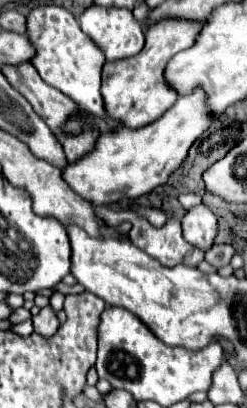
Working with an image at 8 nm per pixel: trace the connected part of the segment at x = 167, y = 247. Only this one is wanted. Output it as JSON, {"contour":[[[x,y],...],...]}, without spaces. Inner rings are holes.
{"contour":[[[93,206],[96,215],[103,219],[108,226],[117,226],[125,221],[131,222],[131,224],[133,224],[131,234],[129,234],[129,236],[131,236],[131,242],[133,242],[135,246],[139,246],[141,250],[145,250],[151,258],[157,258],[163,266],[169,266],[169,268],[177,266],[177,264],[197,266],[197,264],[203,260],[201,250],[197,250],[193,244],[189,244],[189,242],[183,238],[181,222],[179,222],[177,218],[173,218],[173,216],[167,218],[165,226],[161,226],[161,228],[153,228],[145,218],[141,218],[141,216],[137,216],[137,214],[133,214],[133,212],[127,212],[127,210],[115,211],[106,206]]]}

